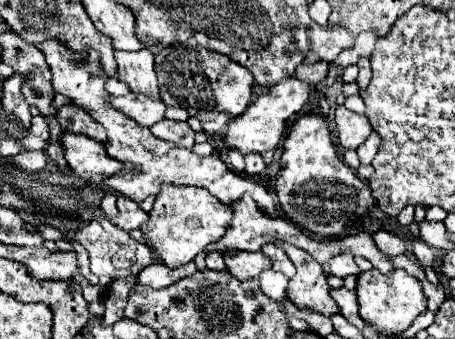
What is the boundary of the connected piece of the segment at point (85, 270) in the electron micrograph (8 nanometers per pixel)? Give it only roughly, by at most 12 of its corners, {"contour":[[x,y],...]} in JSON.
{"contour":[[77,242],[70,243],[77,254],[83,276],[91,274],[88,253]]}

